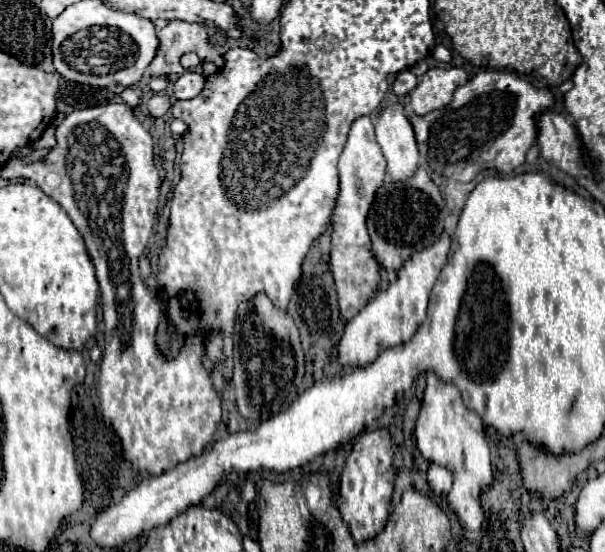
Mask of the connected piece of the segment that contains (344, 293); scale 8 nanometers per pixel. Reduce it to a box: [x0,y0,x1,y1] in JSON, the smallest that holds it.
[330,116,386,322]

